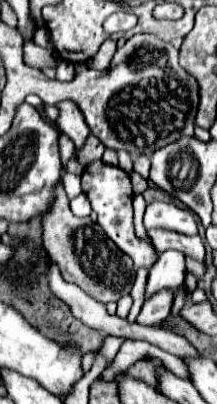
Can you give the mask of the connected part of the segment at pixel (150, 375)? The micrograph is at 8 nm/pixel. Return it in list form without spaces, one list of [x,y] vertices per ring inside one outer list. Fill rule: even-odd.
[[[139,360],[137,364],[133,364],[127,370],[127,374],[131,374],[131,376],[135,376],[135,378],[147,382],[147,384],[151,384],[153,388],[157,388],[155,386],[155,370],[157,370],[157,366],[161,366],[159,360]]]

